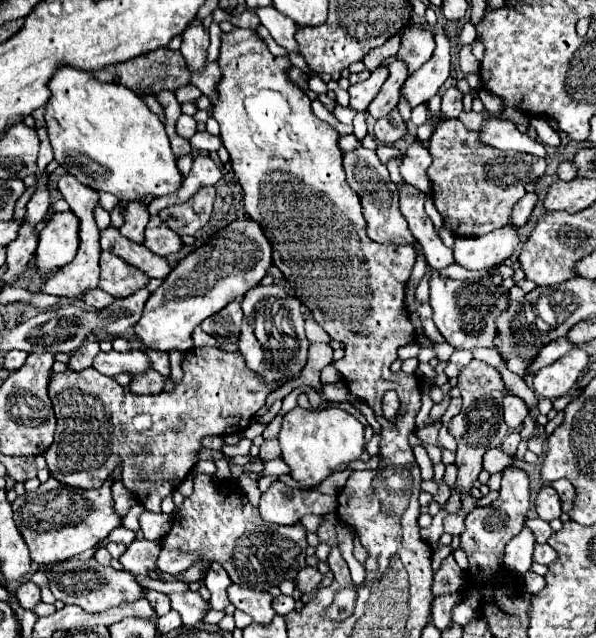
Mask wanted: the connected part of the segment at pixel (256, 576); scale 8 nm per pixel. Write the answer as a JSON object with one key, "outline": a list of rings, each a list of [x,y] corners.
{"outline":[[[212,475],[194,477],[194,493],[184,499],[182,507],[172,519],[172,529],[164,539],[166,549],[198,551],[202,561],[192,565],[180,575],[164,575],[164,581],[196,581],[200,579],[202,565],[206,561],[220,563],[232,583],[242,585],[252,591],[270,591],[270,587],[280,585],[284,579],[296,579],[298,571],[306,567],[306,529],[298,525],[266,525],[262,521],[258,507],[254,507],[236,481],[214,483]]]}

